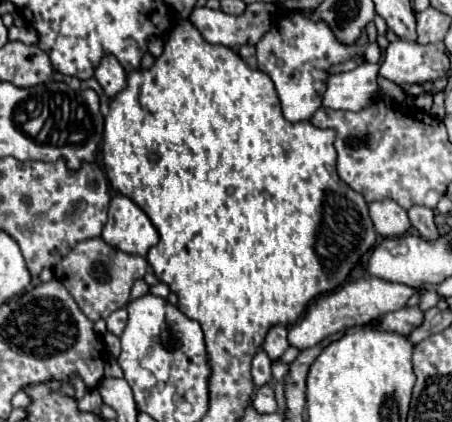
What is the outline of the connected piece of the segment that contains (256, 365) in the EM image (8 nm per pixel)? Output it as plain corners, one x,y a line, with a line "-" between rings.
263,348
257,350
253,362
251,362
251,376
255,386
263,386
271,382
271,360

